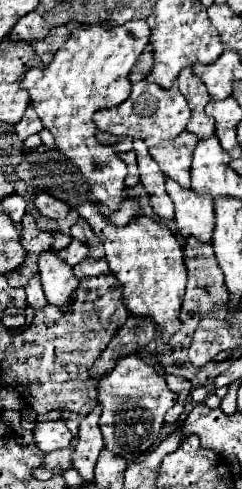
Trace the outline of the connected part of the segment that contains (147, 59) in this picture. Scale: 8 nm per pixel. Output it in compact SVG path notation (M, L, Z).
M144 51L140 56L139 60L135 64L135 66L131 69L129 74L129 79L131 83L137 83L133 80L133 74L135 75L138 72L142 72L144 74L148 74L151 71L154 62L153 51Z

